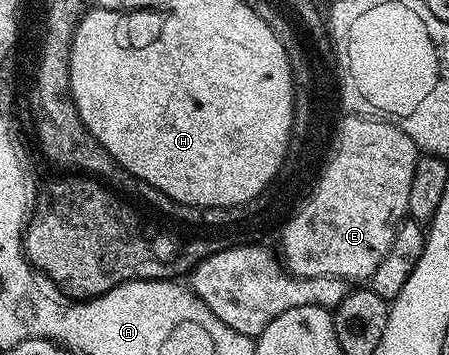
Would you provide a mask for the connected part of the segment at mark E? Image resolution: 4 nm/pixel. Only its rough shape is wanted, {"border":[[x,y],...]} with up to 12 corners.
{"border":[[344,117],[283,229],[296,277],[363,283],[408,216],[421,153]]}

